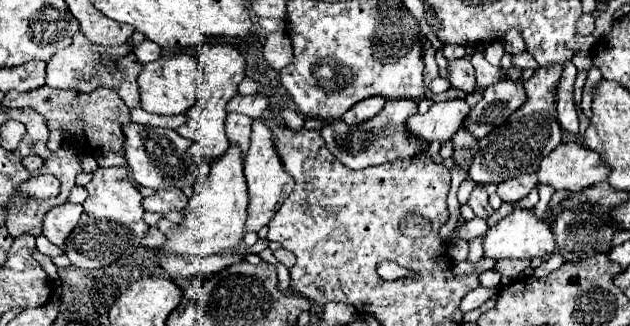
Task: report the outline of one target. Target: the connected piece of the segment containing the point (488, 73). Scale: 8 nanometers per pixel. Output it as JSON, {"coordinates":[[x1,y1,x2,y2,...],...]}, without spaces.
{"coordinates":[[477,51,475,54,468,56,468,59,472,63,476,73,474,93,484,91,488,86,502,79,503,73,501,68,491,65,485,59,482,52]]}

